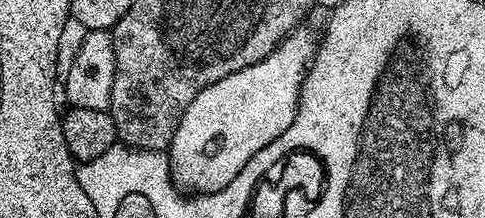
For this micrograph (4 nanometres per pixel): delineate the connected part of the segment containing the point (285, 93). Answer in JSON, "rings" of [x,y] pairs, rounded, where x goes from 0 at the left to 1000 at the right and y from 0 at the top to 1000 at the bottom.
{"rings":[[[614,128],[588,174],[571,216],[534,294],[518,294],[476,349],[460,349],[443,385],[412,413],[394,459],[386,514],[377,514],[377,550],[369,550],[369,587],[348,651],[344,720],[348,789],[357,830],[375,876],[408,890],[449,890],[493,789],[501,789],[501,752],[534,697],[534,679],[551,679],[559,642],[579,628],[584,606],[608,550],[612,528],[612,468],[621,450],[621,390],[629,367],[633,307],[649,248],[649,174]]]}

